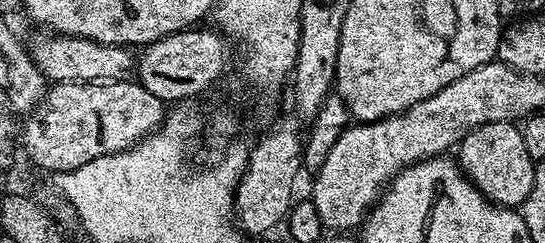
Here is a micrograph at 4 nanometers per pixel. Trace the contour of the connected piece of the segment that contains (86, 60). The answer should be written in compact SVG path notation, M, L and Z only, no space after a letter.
M43 34L29 44L31 59L39 72L51 82L114 82L126 80L136 71L137 60L121 44L98 44L80 36Z

